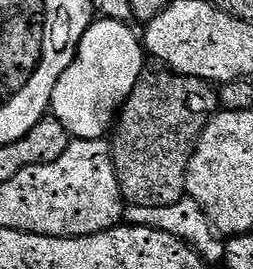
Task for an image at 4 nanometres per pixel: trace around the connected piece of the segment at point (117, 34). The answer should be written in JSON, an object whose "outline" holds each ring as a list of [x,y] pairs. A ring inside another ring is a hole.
{"outline":[[[101,17],[93,20],[79,41],[79,47],[70,67],[62,73],[62,78],[54,89],[50,106],[51,114],[66,127],[69,136],[75,140],[97,141],[107,136],[125,100],[146,68],[146,51],[141,38],[130,28],[132,27],[123,21],[106,20]]]}

